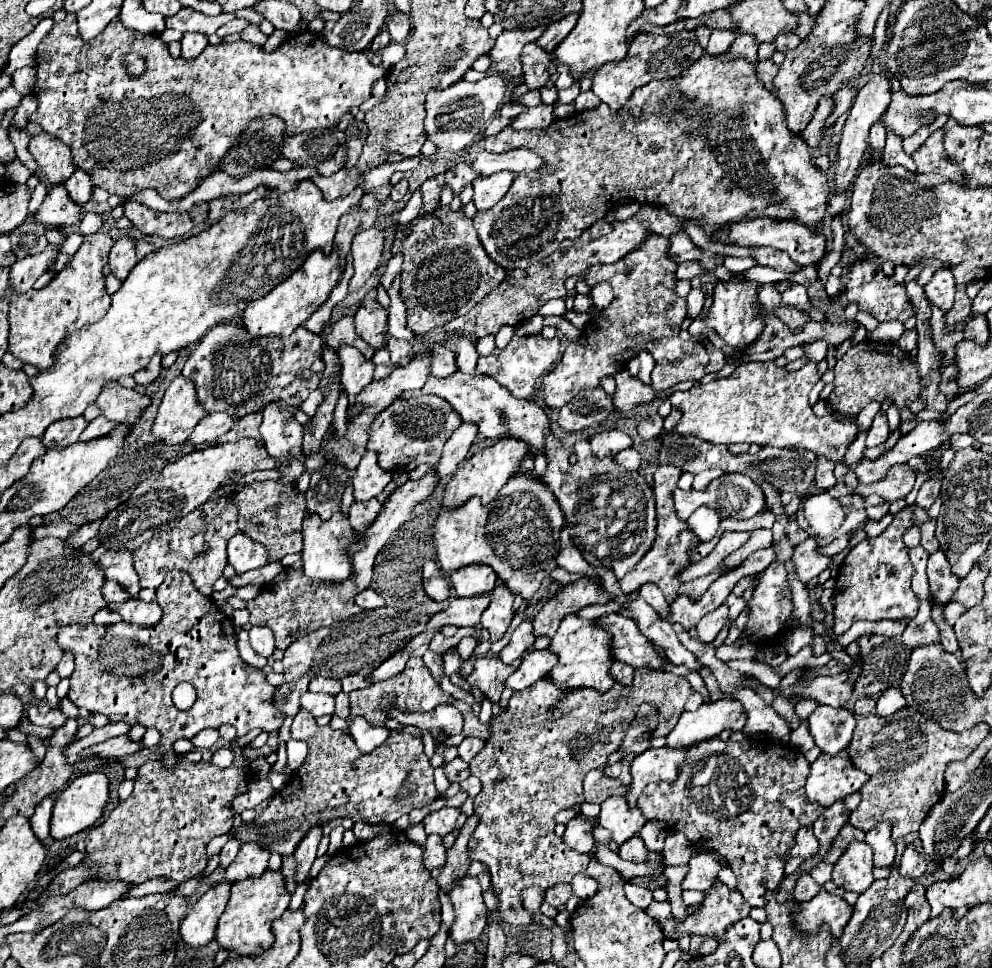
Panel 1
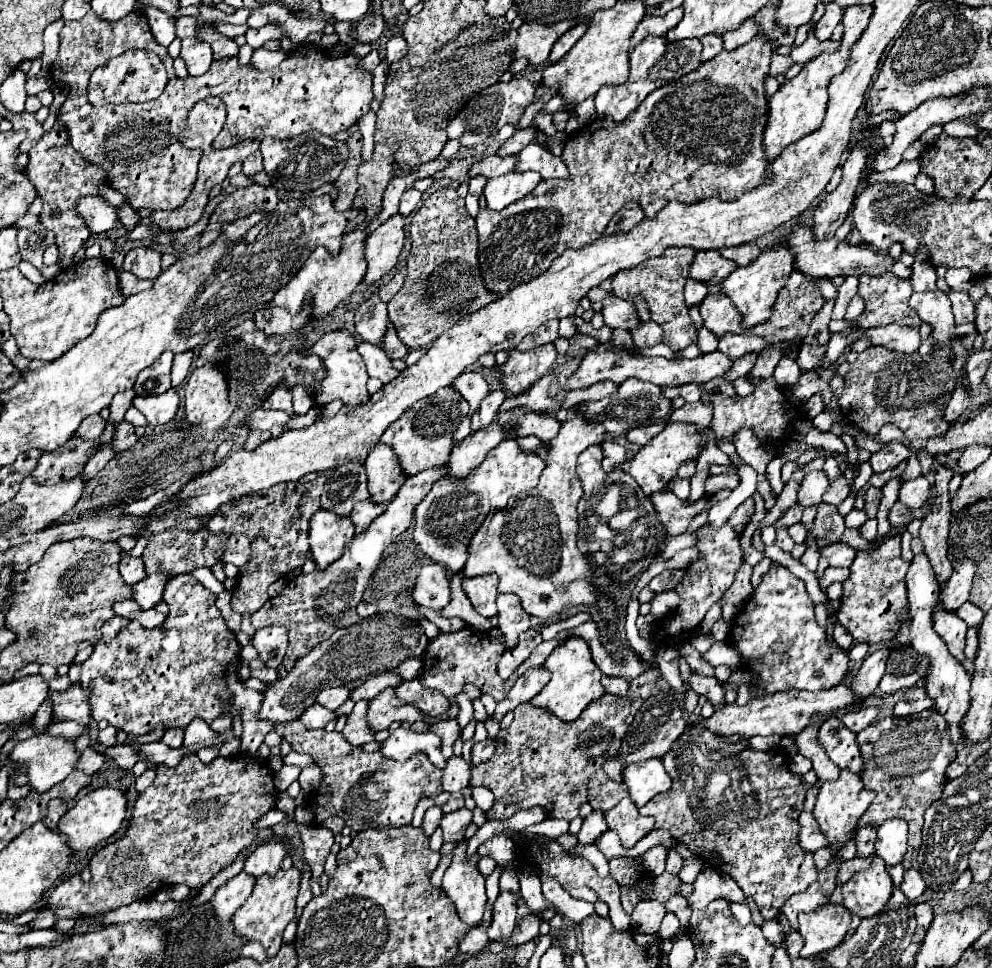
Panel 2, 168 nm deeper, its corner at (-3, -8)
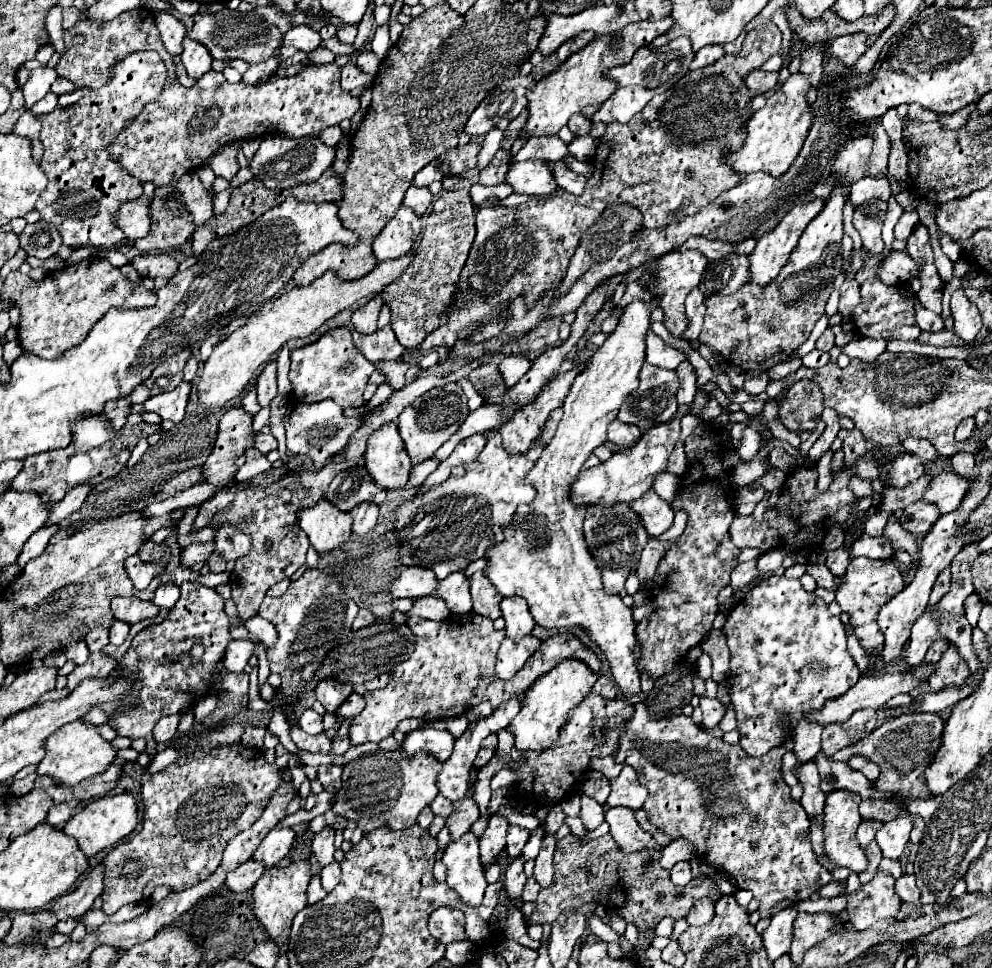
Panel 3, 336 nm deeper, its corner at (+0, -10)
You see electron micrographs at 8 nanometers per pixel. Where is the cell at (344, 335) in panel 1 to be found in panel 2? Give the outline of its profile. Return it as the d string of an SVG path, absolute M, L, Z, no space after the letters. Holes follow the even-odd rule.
M358 342L358 352L362 354L366 368L368 368L368 374L372 378L378 378L384 384L388 384L390 380L394 380L400 374L396 368L392 368L390 358L386 356L386 352L380 346L374 346L368 342Z

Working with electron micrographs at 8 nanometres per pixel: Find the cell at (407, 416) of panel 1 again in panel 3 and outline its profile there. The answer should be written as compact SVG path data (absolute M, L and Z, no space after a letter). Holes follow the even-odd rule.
M455 382L445 384L445 386L437 386L429 392L425 392L421 398L417 398L411 406L407 406L401 412L397 424L399 424L399 434L405 442L407 452L409 452L411 464L417 466L423 460L431 458L435 454L435 450L457 432L457 428L463 424L467 414L469 414L467 396L463 394L463 390Z

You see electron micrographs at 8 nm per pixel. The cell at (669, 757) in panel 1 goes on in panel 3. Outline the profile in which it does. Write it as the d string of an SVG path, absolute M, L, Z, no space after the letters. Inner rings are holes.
M623 766L621 774L611 780L611 794L603 804L605 810L613 806L627 806L631 810L639 810L647 798L647 788L639 784L637 772L631 766Z

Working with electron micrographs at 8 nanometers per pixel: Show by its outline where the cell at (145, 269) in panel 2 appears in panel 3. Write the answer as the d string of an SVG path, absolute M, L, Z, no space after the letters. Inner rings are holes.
M141 254L141 256L135 256L131 264L139 272L139 276L153 278L153 280L171 278L179 268L179 262L167 254Z

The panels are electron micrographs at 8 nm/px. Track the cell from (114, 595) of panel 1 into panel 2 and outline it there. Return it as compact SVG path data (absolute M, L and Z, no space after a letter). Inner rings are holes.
M162 574L156 576L148 576L142 582L132 586L132 600L142 608L152 608L156 602L162 600L162 590L166 586L168 578L162 578Z

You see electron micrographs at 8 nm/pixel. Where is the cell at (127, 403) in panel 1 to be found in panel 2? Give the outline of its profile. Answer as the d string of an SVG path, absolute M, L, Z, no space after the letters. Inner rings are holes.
M172 388L170 392L164 392L160 396L136 396L132 406L146 416L150 426L158 426L174 418L174 414L178 412L178 402L180 398Z

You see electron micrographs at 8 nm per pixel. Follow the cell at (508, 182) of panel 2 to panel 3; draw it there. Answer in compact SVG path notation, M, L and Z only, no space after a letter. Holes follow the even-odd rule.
M527 160L513 164L507 172L507 184L511 184L517 194L547 196L557 190L553 170L545 160Z

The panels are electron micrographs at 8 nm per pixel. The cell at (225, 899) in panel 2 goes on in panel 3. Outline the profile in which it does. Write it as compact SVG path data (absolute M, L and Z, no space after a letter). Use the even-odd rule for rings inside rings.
M247 860L239 868L227 874L225 884L231 888L231 892L247 892L255 886L255 882L263 876L265 866L259 860Z

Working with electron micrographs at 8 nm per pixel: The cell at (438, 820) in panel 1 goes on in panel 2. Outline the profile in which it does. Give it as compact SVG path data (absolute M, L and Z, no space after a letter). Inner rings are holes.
M460 808L452 814L444 814L440 828L442 828L442 838L444 842L462 842L464 840L464 830L472 822L472 812L466 808Z

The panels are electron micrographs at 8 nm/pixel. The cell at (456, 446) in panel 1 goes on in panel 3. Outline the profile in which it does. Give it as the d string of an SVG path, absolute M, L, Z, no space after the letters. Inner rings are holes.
M505 356L499 364L499 370L503 374L503 380L507 386L513 386L521 380L521 376L531 368L529 360L525 356Z

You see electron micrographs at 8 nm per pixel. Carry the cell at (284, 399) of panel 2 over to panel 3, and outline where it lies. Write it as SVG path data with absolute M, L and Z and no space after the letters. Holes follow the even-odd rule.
M271 360L257 376L257 398L259 406L269 406L271 400L277 396L277 362Z

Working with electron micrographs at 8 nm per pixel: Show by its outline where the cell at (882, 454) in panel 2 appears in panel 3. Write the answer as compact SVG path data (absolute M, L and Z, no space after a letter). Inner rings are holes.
M901 454L895 458L895 464L891 464L891 476L887 476L887 484L895 488L905 488L911 482L919 480L923 476L923 464L915 454Z

